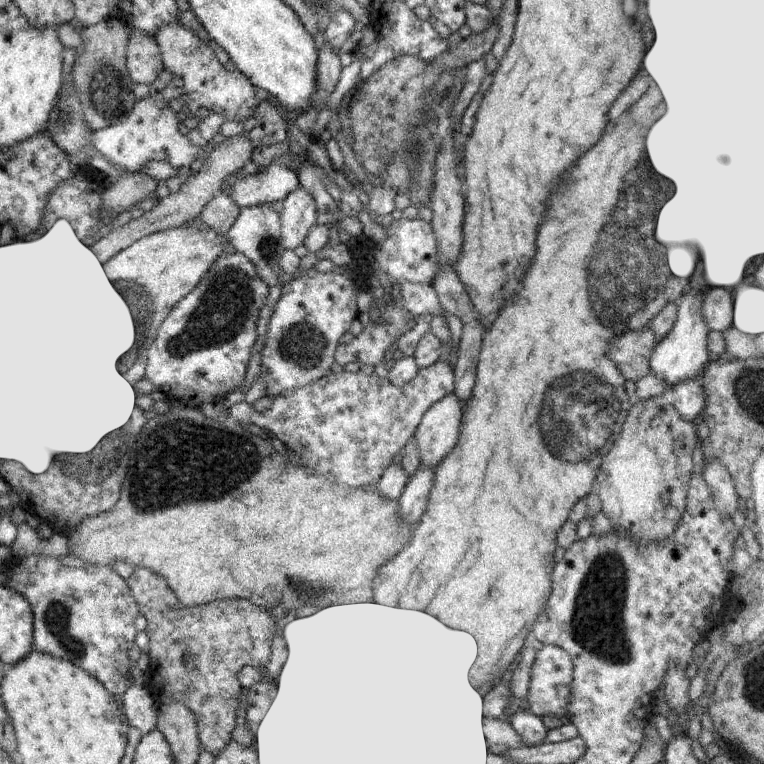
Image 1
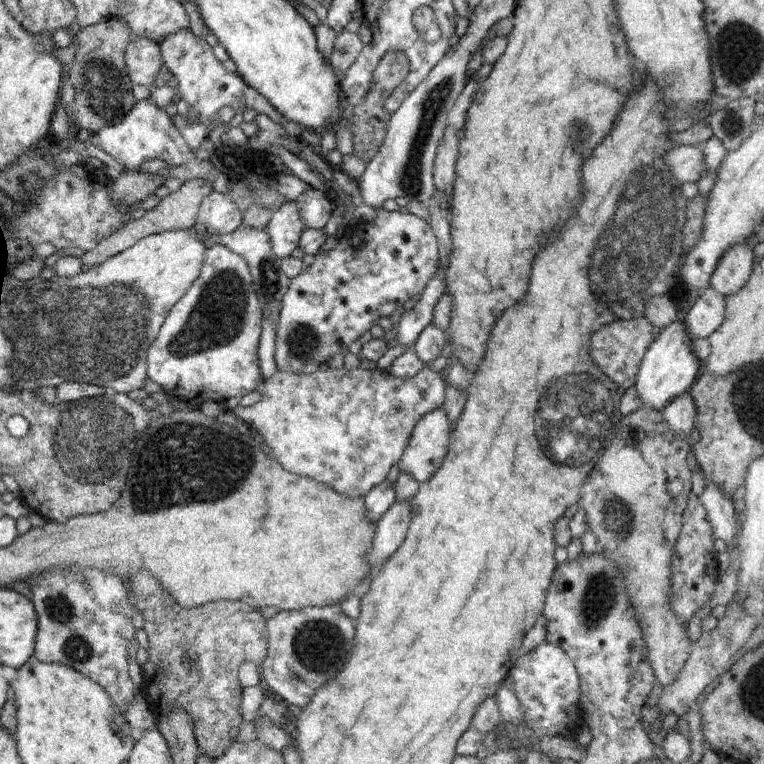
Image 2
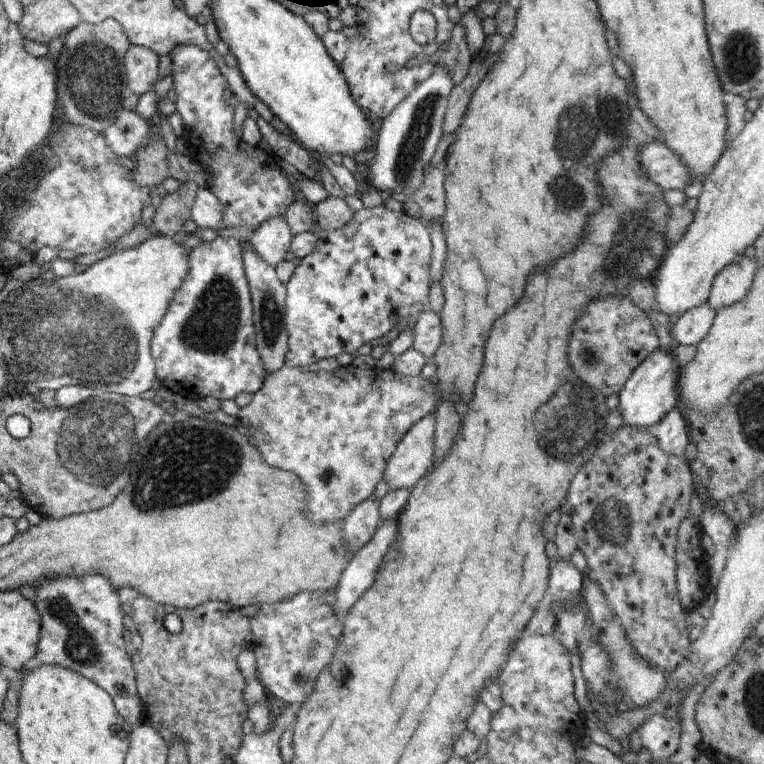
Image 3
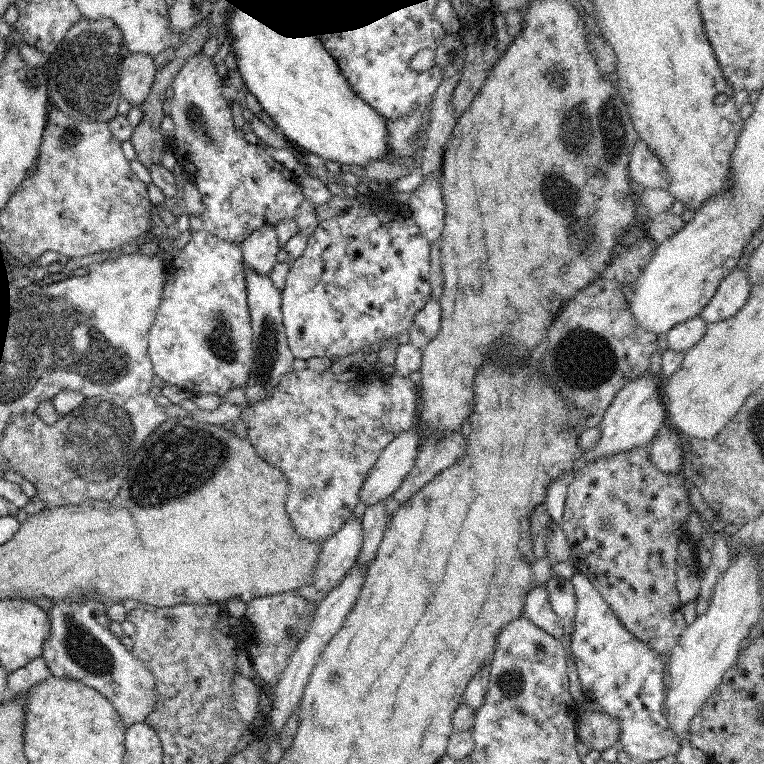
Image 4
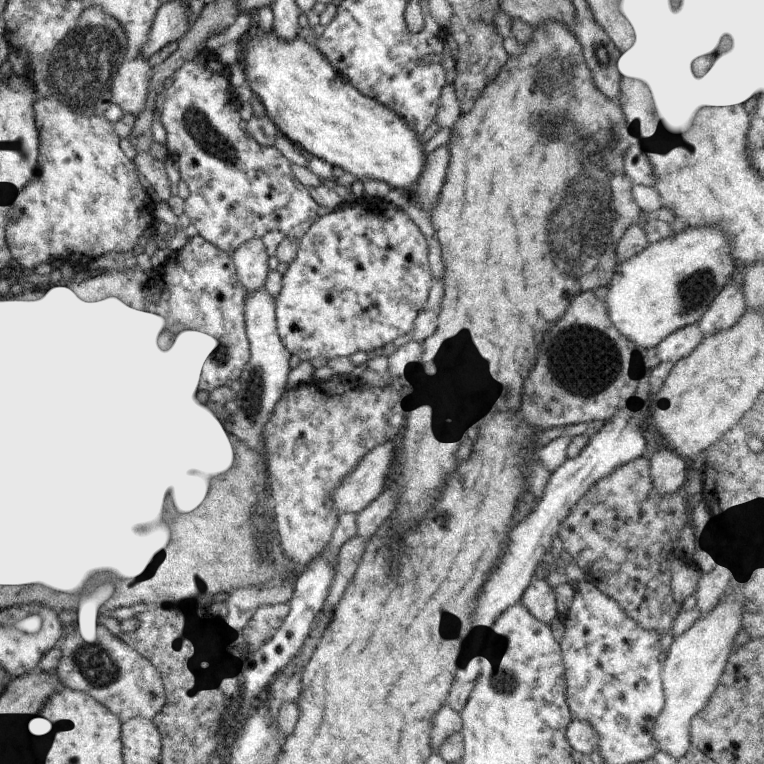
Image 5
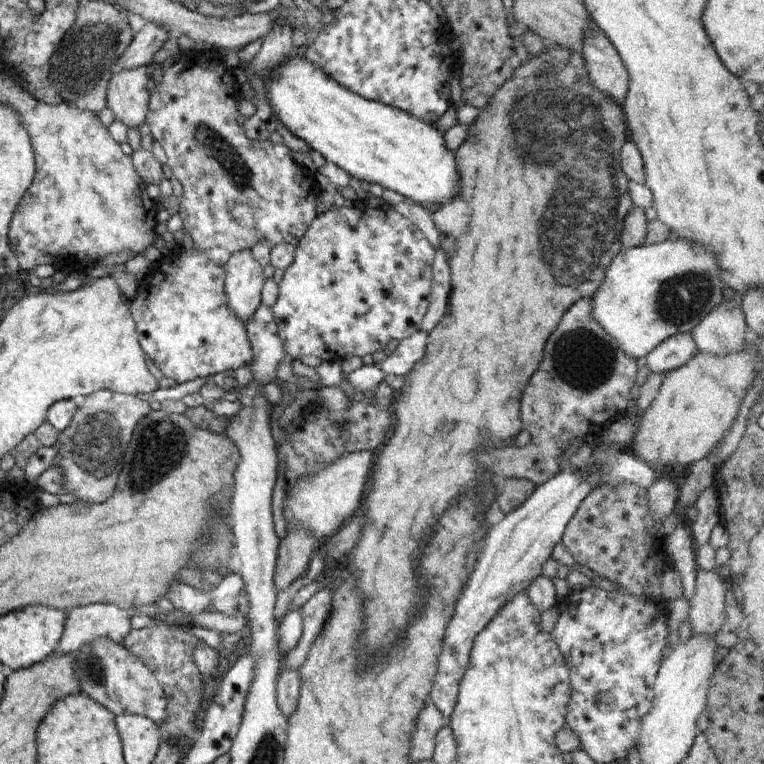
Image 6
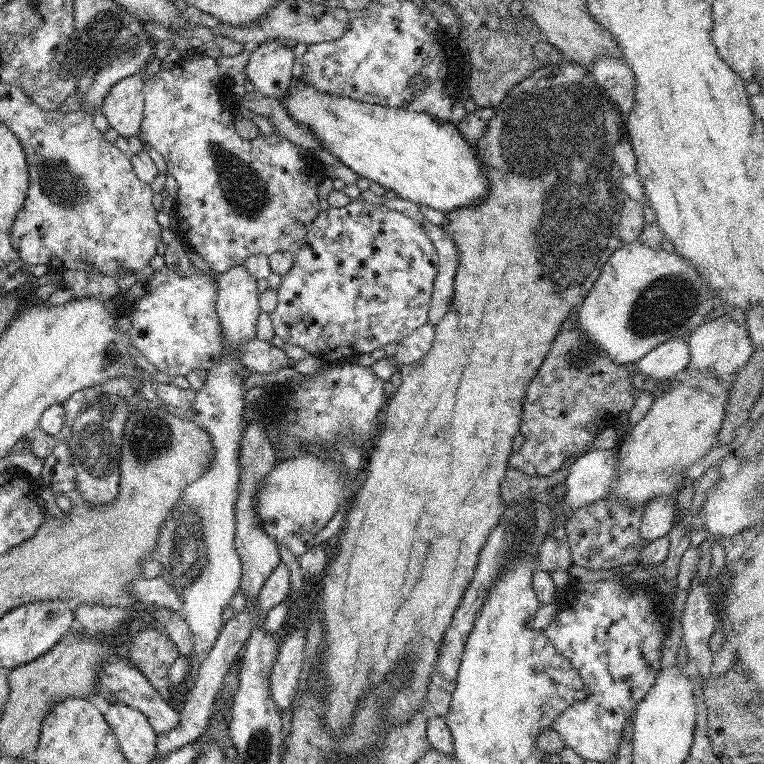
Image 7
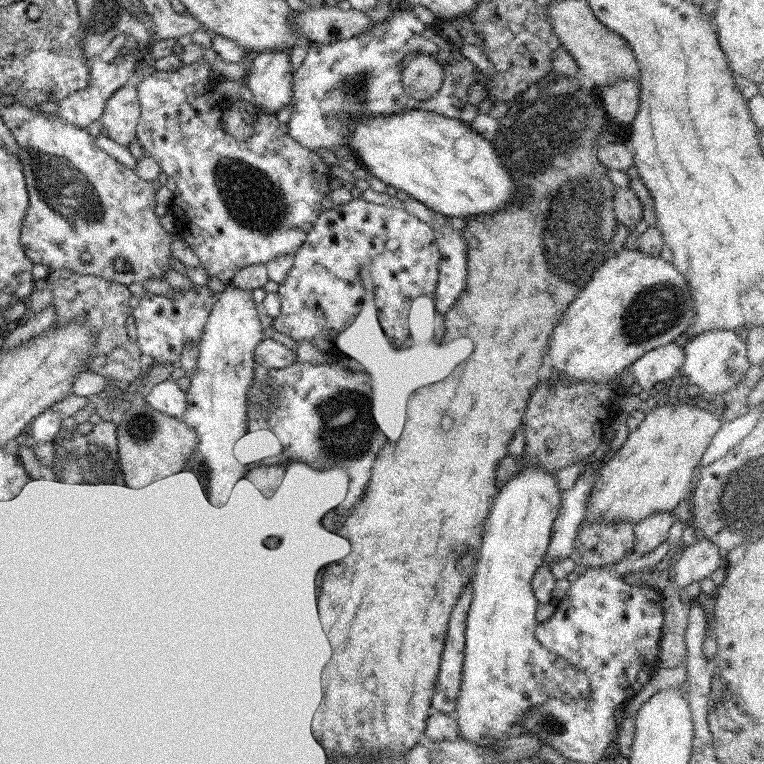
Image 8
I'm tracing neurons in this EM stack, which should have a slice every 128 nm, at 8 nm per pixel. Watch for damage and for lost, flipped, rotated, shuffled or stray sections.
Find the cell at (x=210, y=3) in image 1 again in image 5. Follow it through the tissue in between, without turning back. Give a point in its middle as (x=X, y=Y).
(x=314, y=107)

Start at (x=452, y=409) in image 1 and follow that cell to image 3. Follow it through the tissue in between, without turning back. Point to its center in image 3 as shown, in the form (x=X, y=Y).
(x=414, y=458)

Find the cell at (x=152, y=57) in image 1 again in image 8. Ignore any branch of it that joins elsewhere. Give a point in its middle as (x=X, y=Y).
(x=121, y=117)

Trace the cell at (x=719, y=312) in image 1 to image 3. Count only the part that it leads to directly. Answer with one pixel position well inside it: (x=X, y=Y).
(x=693, y=326)

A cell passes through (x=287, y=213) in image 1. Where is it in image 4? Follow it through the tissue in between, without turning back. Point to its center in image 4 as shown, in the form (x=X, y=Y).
(x=260, y=249)

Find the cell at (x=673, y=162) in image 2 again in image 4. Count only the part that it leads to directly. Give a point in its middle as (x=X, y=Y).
(x=645, y=167)

